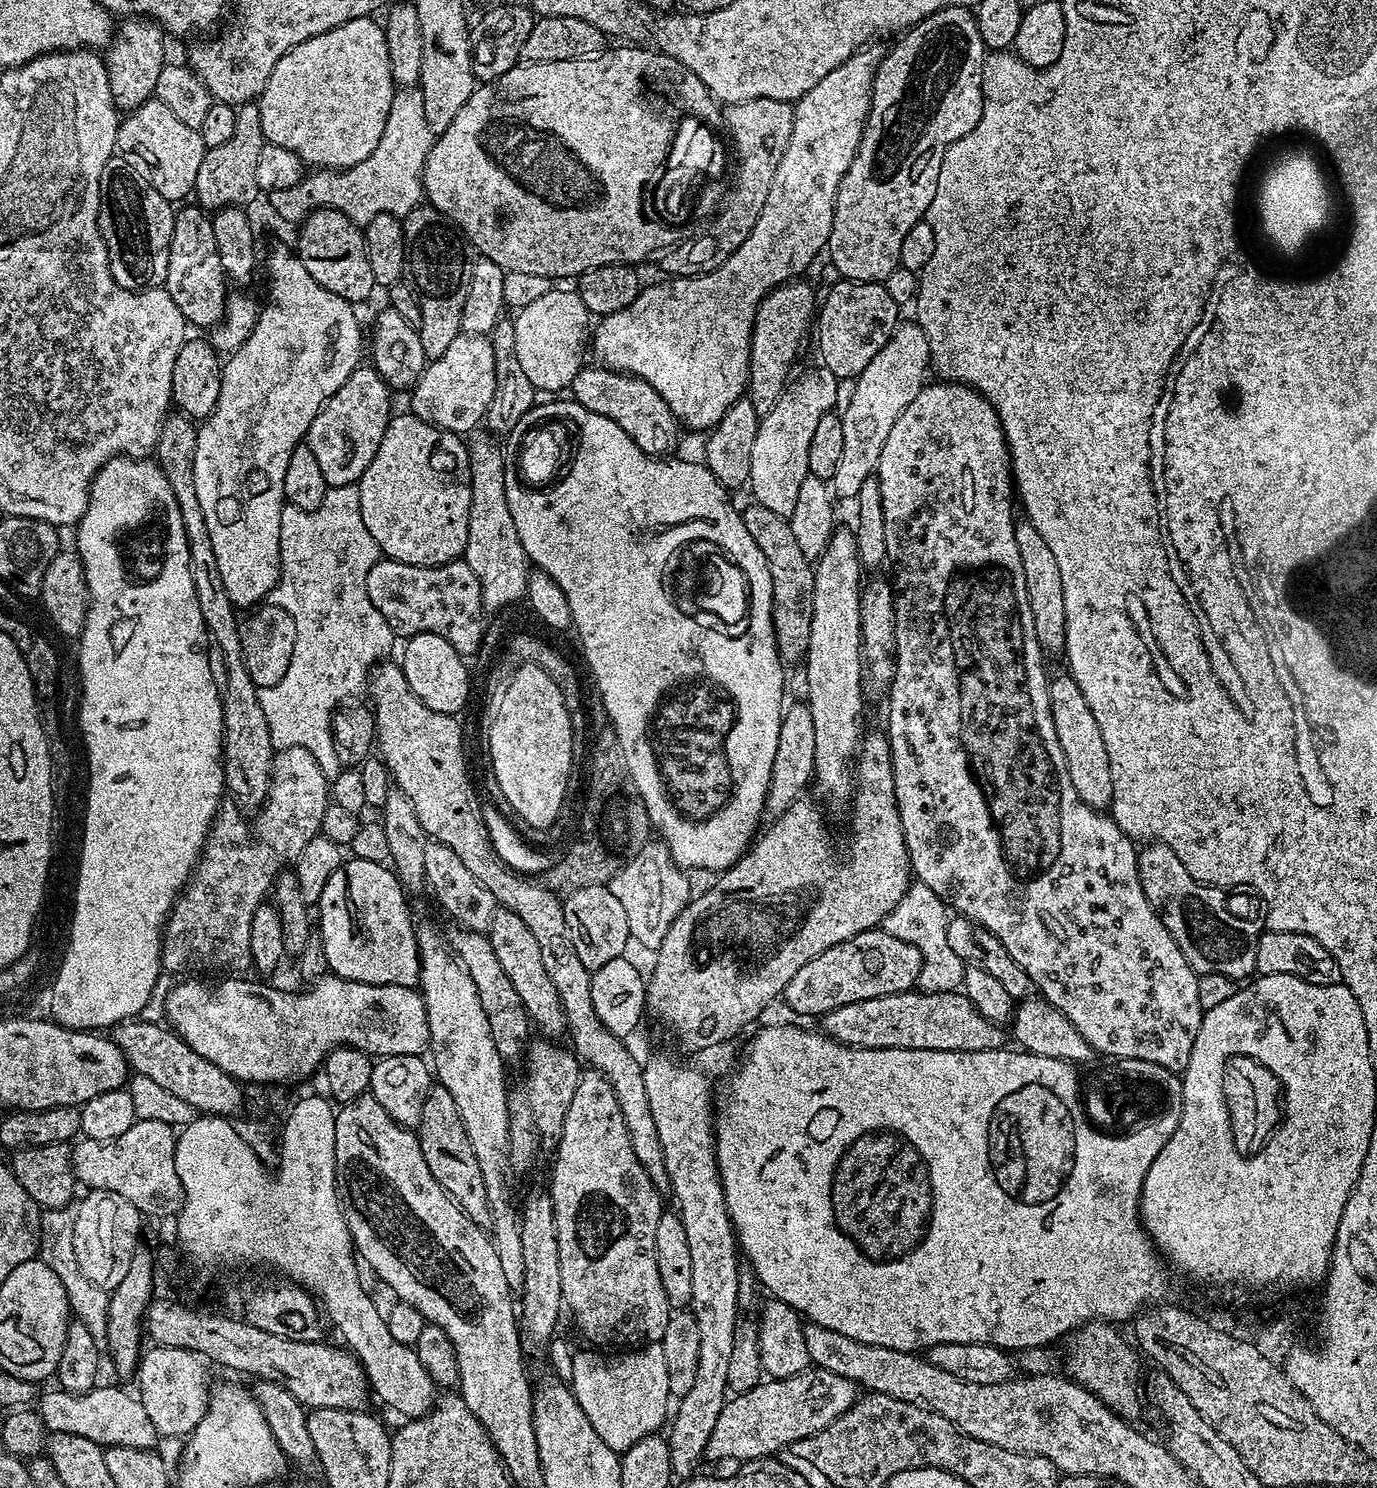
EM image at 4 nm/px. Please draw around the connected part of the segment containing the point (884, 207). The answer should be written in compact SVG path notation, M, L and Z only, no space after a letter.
M943 8L938 10L933 16L928 16L921 20L919 24L912 25L897 40L900 41L889 52L887 49L886 55L881 59L879 66L876 68L870 114L864 122L864 133L860 139L854 162L850 162L850 170L846 170L836 195L832 229L830 230L830 238L826 245L826 256L832 259L833 266L840 271L839 275L845 280L884 282L887 281L886 278L892 271L897 271L902 242L906 239L906 233L909 232L910 226L914 226L918 221L927 217L930 202L934 202L934 190L938 190L938 170L942 170L945 152L954 142L966 138L966 134L970 134L970 130L974 130L974 126L978 126L978 122L982 118L982 102L984 101L982 82L984 81L986 49L982 42L982 34L978 34L976 17L969 9Z

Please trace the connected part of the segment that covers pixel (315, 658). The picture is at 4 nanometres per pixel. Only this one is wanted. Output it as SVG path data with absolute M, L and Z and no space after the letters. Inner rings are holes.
M347 484L346 486L338 486L337 488L329 488L328 493L324 495L322 506L318 506L318 510L313 512L303 512L291 506L285 506L280 515L279 522L279 546L280 546L280 580L273 588L268 597L269 603L285 610L290 616L296 627L296 637L294 638L294 654L290 654L290 667L287 668L282 682L278 682L278 686L270 686L269 688L259 689L260 705L262 706L262 714L266 714L266 726L270 726L270 738L272 739L273 749L283 750L286 748L301 748L302 750L310 750L310 754L314 754L314 762L318 762L318 766L322 769L322 774L329 782L338 778L338 774L342 770L338 762L338 753L334 750L334 738L332 737L332 716L336 713L336 709L341 707L345 702L351 701L360 691L367 689L370 684L370 673L392 652L392 643L398 640L391 626L386 622L386 618L382 618L382 614L378 612L378 608L370 601L369 591L366 590L366 580L369 577L370 570L376 561L381 559L382 553L378 545L374 542L374 538L370 538L370 530L366 530L366 522L362 522L362 510L360 509L360 490L356 484Z

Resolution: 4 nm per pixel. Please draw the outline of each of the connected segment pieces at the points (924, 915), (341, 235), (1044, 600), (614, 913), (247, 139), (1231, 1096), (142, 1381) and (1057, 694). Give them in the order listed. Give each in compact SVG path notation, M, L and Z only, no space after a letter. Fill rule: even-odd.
M919 882L909 884L902 902L898 902L898 906L894 906L894 910L890 910L890 914L884 919L883 931L894 934L894 938L902 938L902 942L910 942L922 954L919 991L954 992L963 985L966 961L958 958L954 950L950 950L950 941L946 938L949 919L950 912L945 901L934 894L930 886Z
M320 206L309 211L300 226L300 237L294 243L294 251L300 257L302 266L310 270L310 278L314 278L314 282L330 290L330 294L338 294L338 298L349 302L364 300L372 291L377 291L378 285L370 270L361 225L355 224L337 208Z
M1026 518L1017 519L1014 542L1018 542L1018 554L1022 558L1022 578L1026 578L1026 598L1030 602L1030 614L1034 618L1034 630L1045 653L1063 653L1066 642L1066 598L1062 598L1062 574L1054 559L1046 538L1034 530Z
M599 884L598 886L582 886L582 890L574 890L568 896L563 897L562 903L564 913L566 914L566 926L570 930L570 942L574 942L574 950L578 950L578 959L582 961L582 966L586 966L590 970L595 970L606 966L606 962L614 962L615 960L621 959L627 953L624 951L627 950L628 944L630 945L630 937L628 934L628 923L626 922L626 910L622 910L622 905L619 904L618 898L614 898L614 894L608 887L603 884Z
M259 103L239 105L234 118L234 135L223 146L214 146L205 151L194 189L195 203L205 210L248 206L258 196L258 154L265 143Z
M1228 1052L1224 1056L1221 1075L1222 1106L1225 1110L1226 1126L1230 1130L1231 1149L1240 1159L1254 1158L1262 1154L1266 1146L1266 1130L1274 1122L1276 1110L1276 1088L1278 1074L1268 1068L1260 1056L1248 1056L1248 1052Z
M149 1347L137 1365L138 1397L159 1434L159 1437L181 1438L191 1435L208 1410L210 1384L207 1384L205 1363L185 1348Z
M1071 674L1063 675L1053 675L1049 679L1048 697L1052 707L1054 734L1058 734L1058 742L1066 758L1066 774L1070 774L1074 790L1078 790L1078 798L1082 798L1086 806L1097 810L1111 809L1114 778L1110 774L1110 754L1106 754L1106 742L1102 742L1102 730L1098 730L1094 710L1090 710L1086 694L1078 690L1078 682L1074 682Z

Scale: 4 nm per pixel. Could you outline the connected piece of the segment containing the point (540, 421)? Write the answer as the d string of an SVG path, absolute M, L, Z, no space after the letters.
M556 400L547 410L529 414L514 426L503 441L506 482L530 494L556 492L556 487L568 482L572 469L587 446L580 420L572 412L573 402Z

